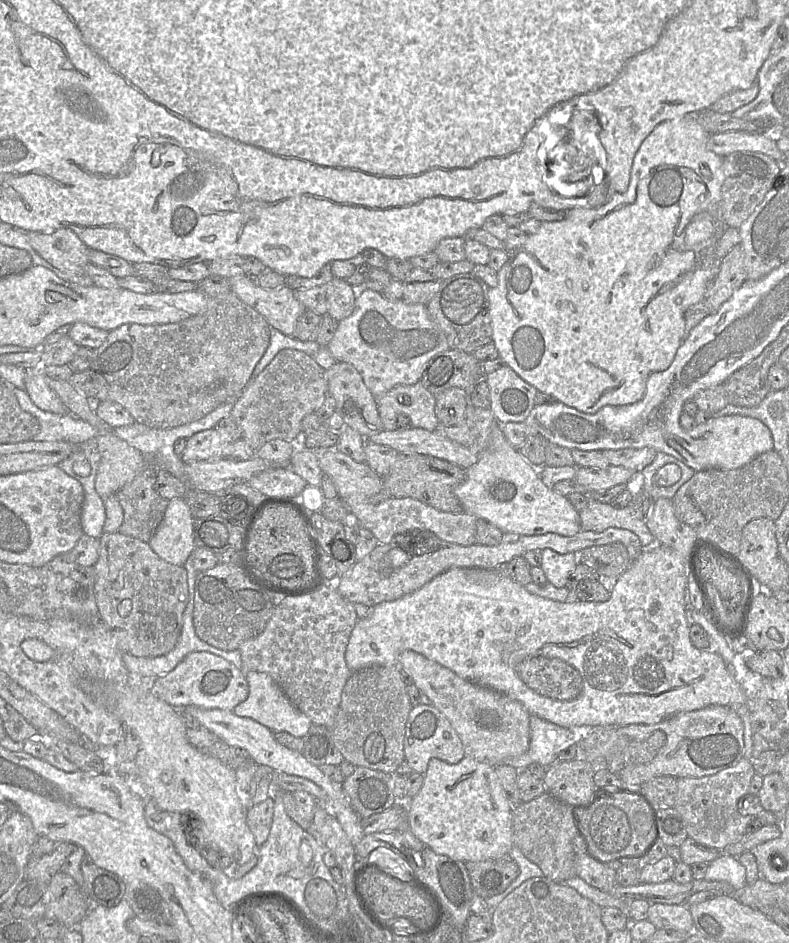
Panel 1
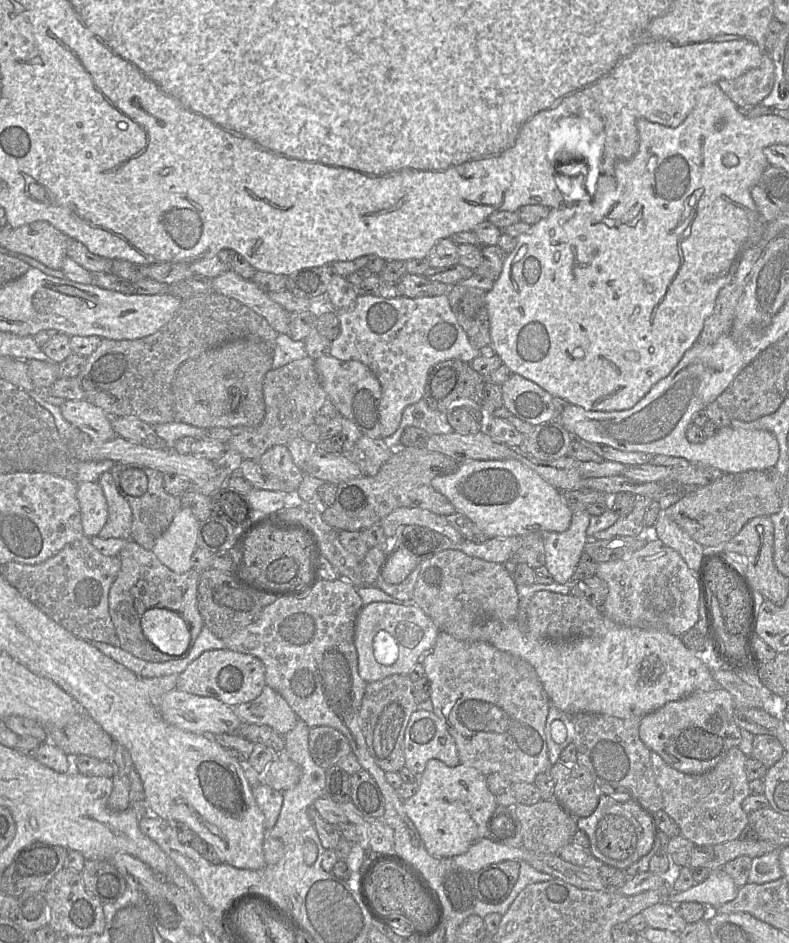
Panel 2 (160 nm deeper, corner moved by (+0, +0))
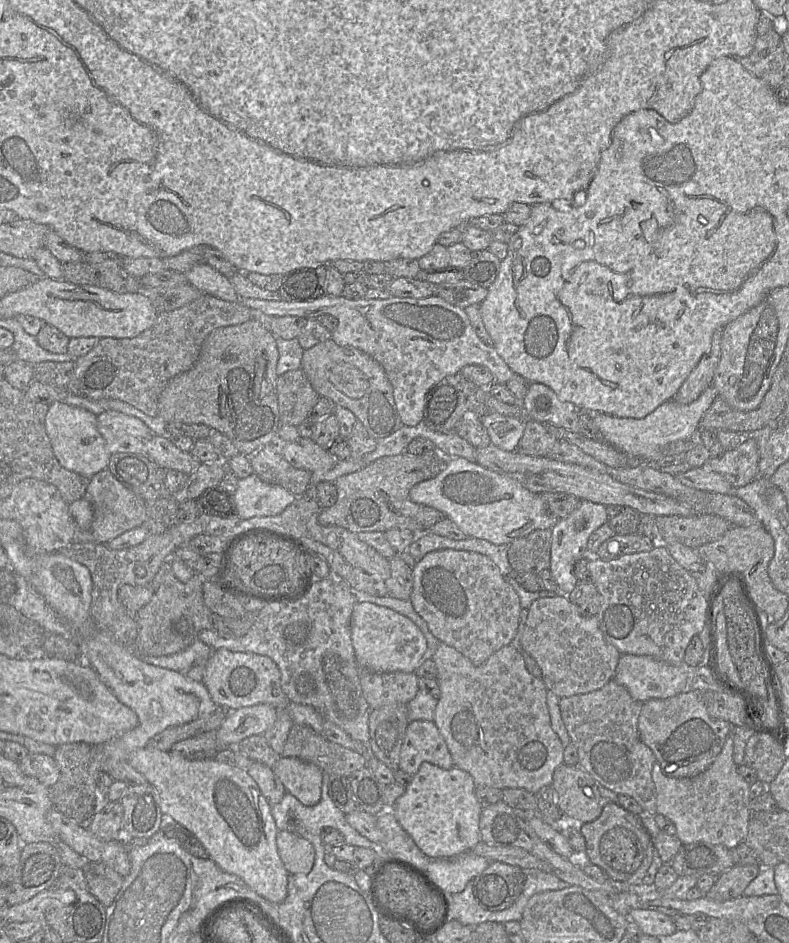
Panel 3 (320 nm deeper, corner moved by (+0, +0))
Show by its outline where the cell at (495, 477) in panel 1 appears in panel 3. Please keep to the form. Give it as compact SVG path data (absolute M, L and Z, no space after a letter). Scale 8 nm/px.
M463 457L446 459L444 469L434 478L415 484L409 497L415 503L442 512L469 538L484 539L495 545L509 544L534 530L552 529L559 519L548 511L539 494L529 491L515 479Z

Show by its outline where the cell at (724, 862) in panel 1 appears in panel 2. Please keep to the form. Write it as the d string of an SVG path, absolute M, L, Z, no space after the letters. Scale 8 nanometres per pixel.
M722 868L711 870L709 877L690 889L682 892L671 892L669 903L678 905L683 902L699 902L705 906L716 908L732 901L738 894L739 887Z

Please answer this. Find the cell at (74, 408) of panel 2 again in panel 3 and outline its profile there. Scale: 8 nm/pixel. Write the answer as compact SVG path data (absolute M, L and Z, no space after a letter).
M115 410L97 415L97 429L106 442L108 452L145 454L154 433L140 419Z

